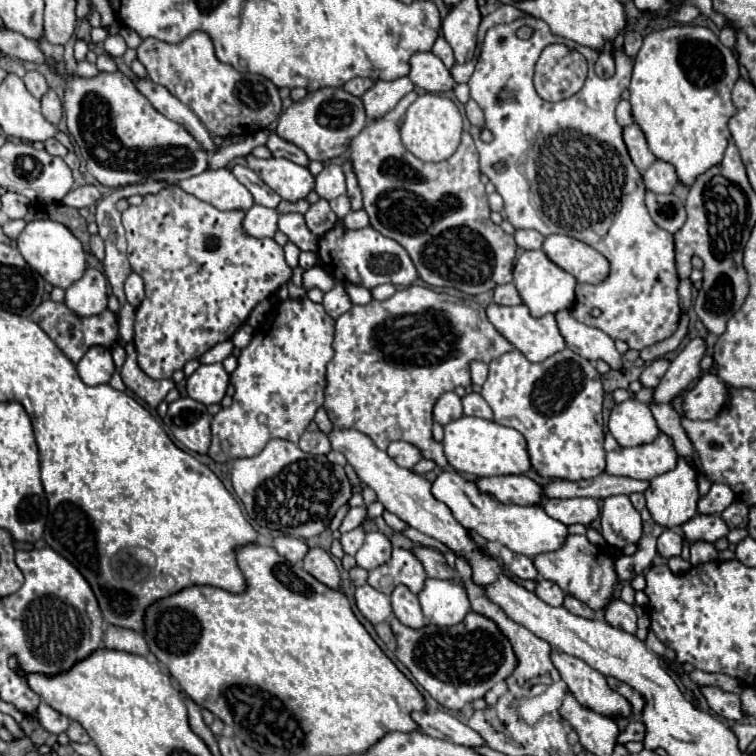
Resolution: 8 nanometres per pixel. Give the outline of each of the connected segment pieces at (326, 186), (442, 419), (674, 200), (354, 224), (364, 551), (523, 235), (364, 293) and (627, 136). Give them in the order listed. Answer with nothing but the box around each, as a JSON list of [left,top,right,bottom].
[[316,163,346,199],[434,391,462,425],[646,191,686,233],[344,209,368,229],[356,533,392,571],[514,229,544,249],[344,283,372,305],[624,123,656,171]]

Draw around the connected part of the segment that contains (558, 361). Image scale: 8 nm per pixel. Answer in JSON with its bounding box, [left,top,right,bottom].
[480,349,604,479]

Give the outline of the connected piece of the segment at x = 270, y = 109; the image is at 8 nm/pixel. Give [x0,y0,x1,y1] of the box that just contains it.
[138,31,282,135]

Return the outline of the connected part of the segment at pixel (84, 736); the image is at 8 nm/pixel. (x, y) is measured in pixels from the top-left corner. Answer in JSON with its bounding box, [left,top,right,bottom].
[68,721,90,743]

